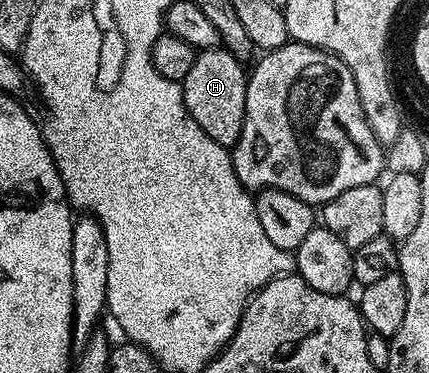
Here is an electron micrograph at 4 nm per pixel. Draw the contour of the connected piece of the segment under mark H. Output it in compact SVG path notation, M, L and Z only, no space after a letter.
M224 47L202 49L191 71L187 71L181 85L185 106L189 113L215 139L215 143L232 147L243 131L245 100L247 99L247 69L233 53Z

